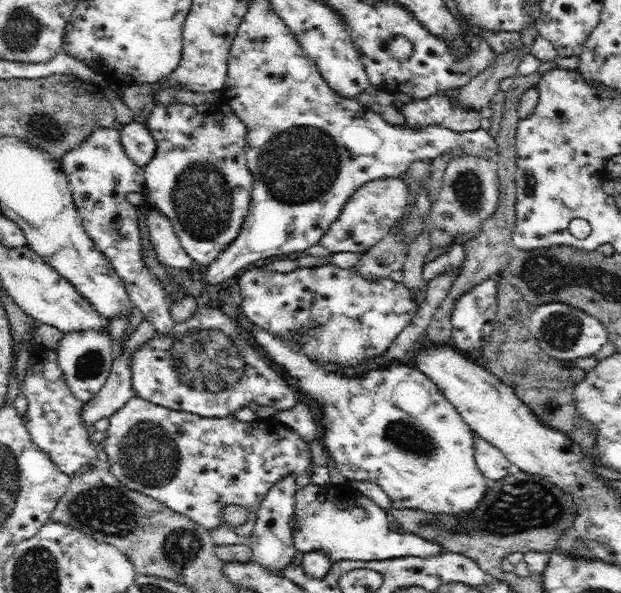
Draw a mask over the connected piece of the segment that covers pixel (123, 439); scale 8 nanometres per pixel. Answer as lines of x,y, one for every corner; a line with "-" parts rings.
137,394
109,417
106,433
101,444
108,456
110,472
127,488
153,497
207,530
216,529
218,524
226,522
222,515
224,506
240,504
249,513
247,522
235,529
242,541
247,541
252,534
257,511
272,485
290,473
297,476
308,471
312,463
310,444
302,440
294,428
276,418
242,422
234,414
226,417
202,417
156,405

